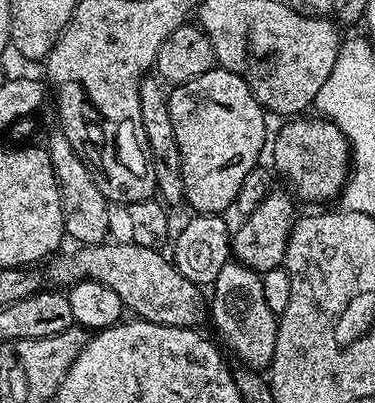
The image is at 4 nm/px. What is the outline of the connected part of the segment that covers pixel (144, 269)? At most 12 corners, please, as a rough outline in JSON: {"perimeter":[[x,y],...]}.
{"perimeter":[[82,245],[48,284],[98,281],[134,318],[200,326],[207,301],[164,252]]}

